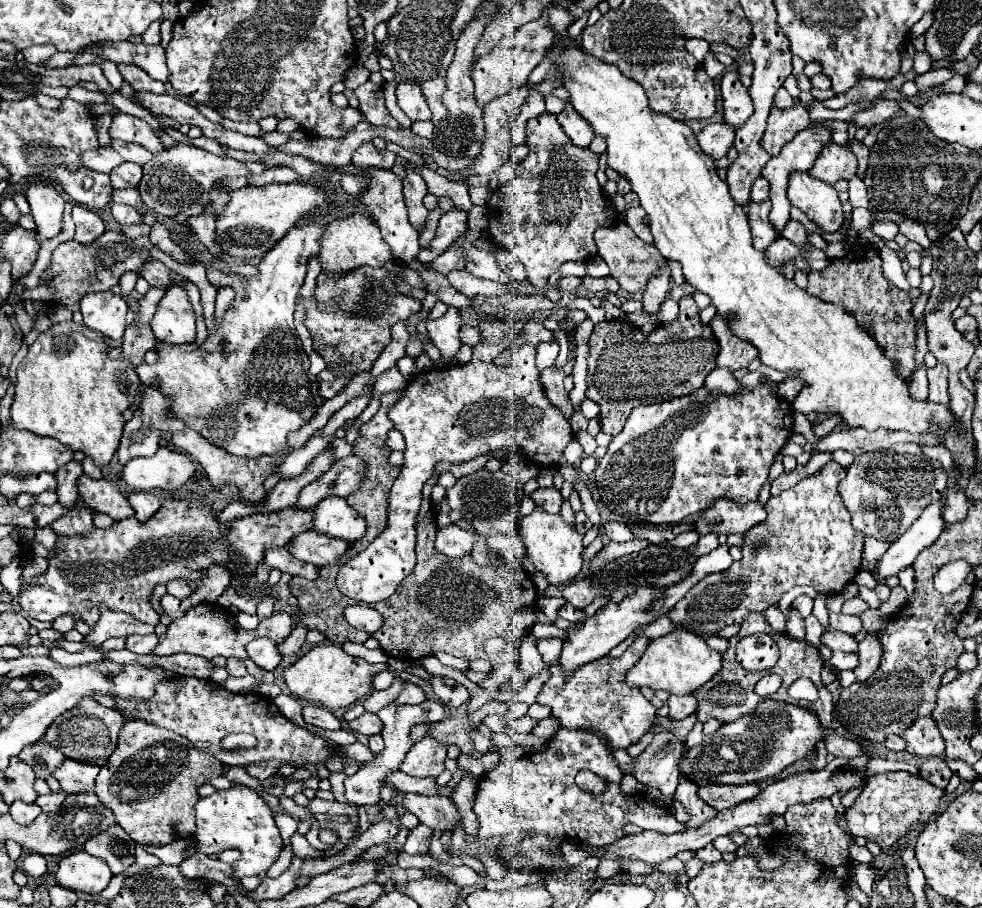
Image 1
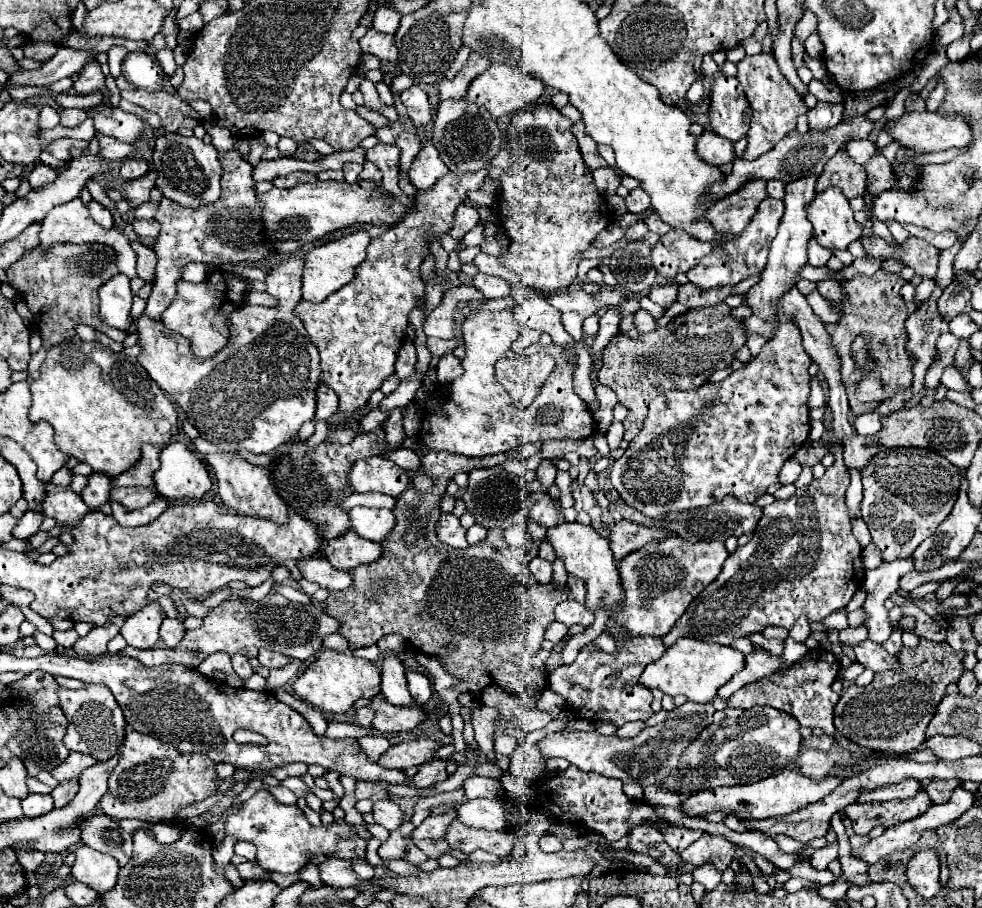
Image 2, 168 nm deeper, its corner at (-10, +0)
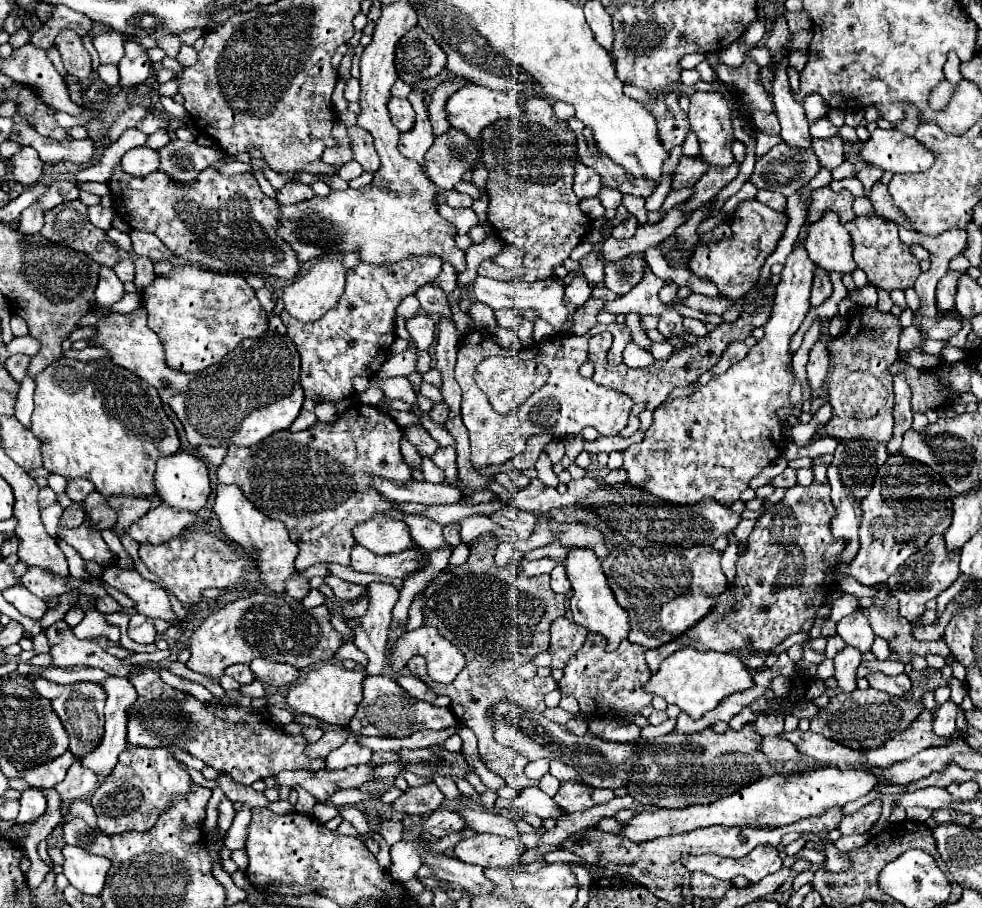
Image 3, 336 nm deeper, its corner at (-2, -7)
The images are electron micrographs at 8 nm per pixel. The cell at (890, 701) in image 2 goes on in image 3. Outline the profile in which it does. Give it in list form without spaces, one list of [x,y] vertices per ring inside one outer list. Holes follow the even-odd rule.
[[[928,669],[926,673],[912,671],[912,691],[908,697],[892,697],[884,691],[876,689],[866,689],[866,691],[852,691],[852,693],[838,693],[830,697],[830,703],[816,713],[816,719],[810,721],[810,731],[822,733],[828,739],[834,739],[850,749],[860,749],[860,747],[876,747],[884,743],[888,737],[904,731],[924,709],[922,705],[922,693],[934,691],[940,685],[946,685],[942,679],[940,671]]]

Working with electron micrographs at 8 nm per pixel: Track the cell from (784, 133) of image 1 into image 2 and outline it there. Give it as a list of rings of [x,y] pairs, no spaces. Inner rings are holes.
[[[772,54],[746,56],[738,64],[736,78],[744,86],[746,98],[752,106],[752,122],[750,122],[750,130],[746,134],[748,148],[742,158],[756,160],[758,156],[762,156],[764,152],[774,148],[774,144],[778,140],[782,140],[788,132],[792,132],[796,128],[796,120],[800,116],[808,114],[810,108],[806,106],[804,100],[800,100],[800,96],[796,96],[796,92],[792,92],[792,86],[788,84],[788,80],[784,80],[784,76],[780,76],[780,68],[776,68],[776,60]]]

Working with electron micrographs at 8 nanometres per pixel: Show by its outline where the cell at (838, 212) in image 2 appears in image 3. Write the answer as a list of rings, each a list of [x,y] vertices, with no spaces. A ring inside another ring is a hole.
[[[828,211],[818,223],[812,223],[806,237],[806,251],[810,259],[828,273],[852,273],[856,261],[852,259],[852,239],[838,215]]]

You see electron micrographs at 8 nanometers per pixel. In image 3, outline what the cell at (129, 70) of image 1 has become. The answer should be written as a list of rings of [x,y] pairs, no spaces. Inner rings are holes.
[[[132,37],[126,39],[124,43],[126,55],[120,59],[120,81],[124,87],[132,87],[138,83],[144,83],[150,75],[150,61],[146,55],[146,49],[136,43]]]

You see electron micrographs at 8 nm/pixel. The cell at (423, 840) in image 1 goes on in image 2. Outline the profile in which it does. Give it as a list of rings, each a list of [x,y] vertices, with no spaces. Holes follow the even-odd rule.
[[[442,814],[442,816],[428,816],[414,832],[412,832],[412,842],[418,844],[420,840],[442,840],[446,834],[446,826],[456,814]]]

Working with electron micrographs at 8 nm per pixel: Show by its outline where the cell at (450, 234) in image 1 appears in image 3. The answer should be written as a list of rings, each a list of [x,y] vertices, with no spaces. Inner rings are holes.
[[[442,203],[442,205],[438,207],[438,211],[440,211],[440,215],[442,215],[446,221],[450,221],[450,223],[456,225],[458,235],[468,233],[472,227],[478,225],[478,215],[476,215],[474,209],[470,209],[470,207],[468,207],[468,209],[454,209],[454,207]]]

